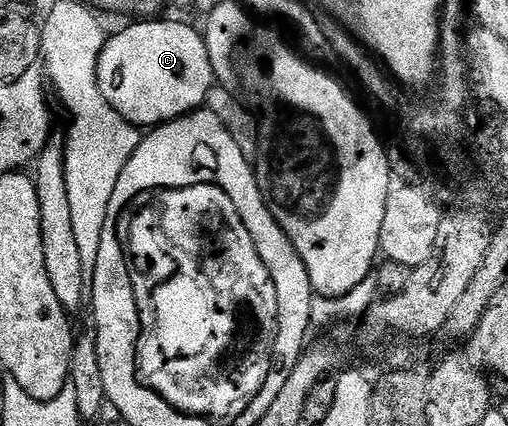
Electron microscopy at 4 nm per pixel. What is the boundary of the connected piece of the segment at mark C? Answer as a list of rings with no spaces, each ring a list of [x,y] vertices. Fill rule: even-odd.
[[[137,20],[134,26],[110,37],[99,56],[97,79],[107,104],[138,128],[156,128],[174,122],[186,114],[194,113],[206,105],[209,90],[215,84],[211,56],[202,31],[185,22],[157,22],[161,20]]]

